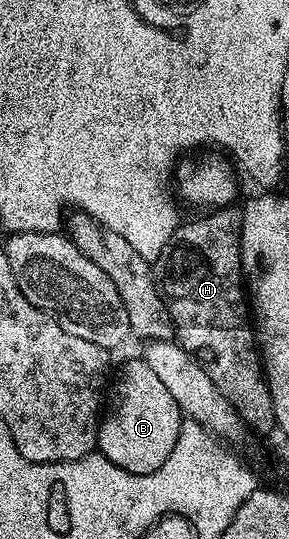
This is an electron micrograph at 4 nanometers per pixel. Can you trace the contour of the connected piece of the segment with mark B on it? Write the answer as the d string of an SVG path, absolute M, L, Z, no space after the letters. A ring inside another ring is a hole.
M136 356L121 368L117 378L115 375L114 385L110 390L110 398L111 394L112 403L109 406L107 403L106 413L100 419L100 431L96 437L99 453L104 454L106 460L110 460L118 468L131 474L149 474L162 468L162 464L166 464L167 458L170 457L170 452L174 452L174 444L178 444L182 421L180 408L170 396L169 389L161 383L157 373L150 368L149 364L144 362L143 357Z

